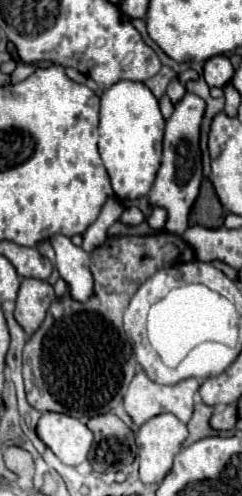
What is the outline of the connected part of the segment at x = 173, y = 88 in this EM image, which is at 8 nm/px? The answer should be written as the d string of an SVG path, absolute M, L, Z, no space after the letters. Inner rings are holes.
M172 79L172 81L168 83L166 93L168 93L168 97L172 99L172 103L176 103L176 101L180 101L180 97L184 97L186 89L184 89L184 85L182 85L178 79Z

